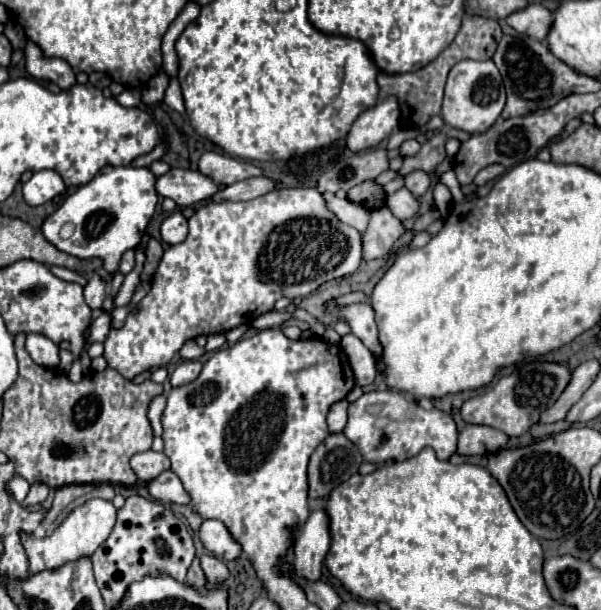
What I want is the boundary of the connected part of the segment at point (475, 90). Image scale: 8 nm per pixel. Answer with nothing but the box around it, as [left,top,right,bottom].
[441,60,505,134]

